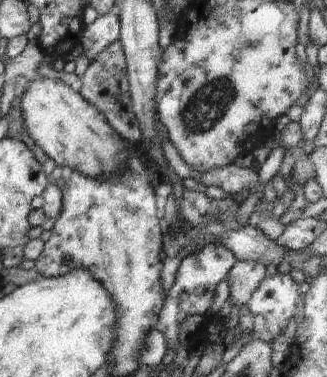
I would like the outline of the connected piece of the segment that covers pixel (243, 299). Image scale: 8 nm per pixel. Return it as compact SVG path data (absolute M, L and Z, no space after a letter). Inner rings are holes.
M237 261L229 271L229 302L236 309L248 304L252 292L257 290L258 284L266 277L266 266L253 261Z

